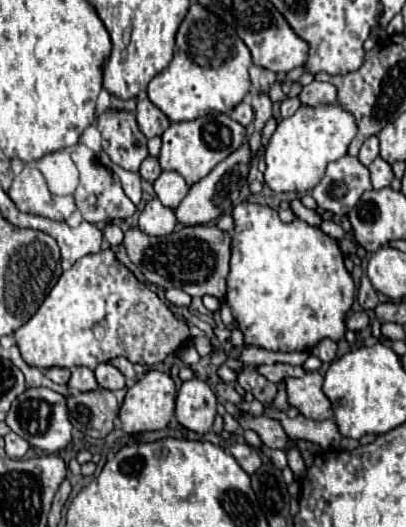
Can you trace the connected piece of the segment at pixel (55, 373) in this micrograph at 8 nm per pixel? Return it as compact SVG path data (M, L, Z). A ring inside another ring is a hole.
M50 368L50 370L44 370L44 374L54 380L56 384L68 384L70 380L70 370L68 368Z

